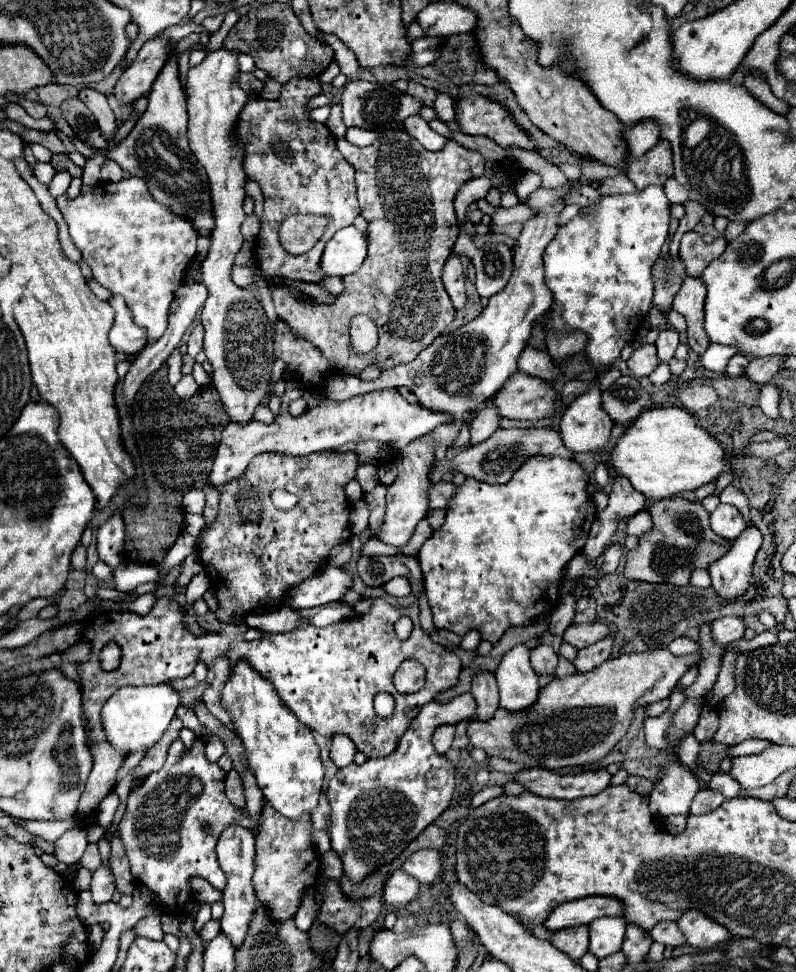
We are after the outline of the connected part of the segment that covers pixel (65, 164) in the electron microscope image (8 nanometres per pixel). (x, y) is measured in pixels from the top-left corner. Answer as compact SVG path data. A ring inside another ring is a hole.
M61 154L61 156L53 156L53 158L51 158L51 166L53 166L57 172L59 172L59 170L69 170L73 176L81 176L81 168L77 168L77 166L75 166L67 156L63 156L63 154Z

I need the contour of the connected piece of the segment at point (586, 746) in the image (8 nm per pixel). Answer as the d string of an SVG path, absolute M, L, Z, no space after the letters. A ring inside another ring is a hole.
M649 650L649 652L637 652L637 654L625 654L619 658L605 660L599 668L593 668L591 672L575 672L563 678L553 678L547 686L539 690L539 696L535 704L521 712L509 712L499 708L491 720L479 722L469 720L467 724L467 736L475 748L483 748L489 756L499 756L517 764L523 764L527 768L545 766L551 770L571 768L571 766L585 766L595 764L601 758L605 758L613 746L625 736L633 712L641 704L653 704L657 700L663 700L671 696L675 684L687 670L687 666L697 664L701 660L699 651L689 656L673 656L669 650Z

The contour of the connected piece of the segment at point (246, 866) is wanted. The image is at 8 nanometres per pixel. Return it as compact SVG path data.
M241 824L227 826L217 842L217 858L219 858L219 866L223 868L223 872L227 876L227 886L223 890L225 914L221 918L221 930L231 938L233 946L237 948L243 944L243 938L247 934L247 924L249 924L255 908L259 908L259 904L261 904L257 900L253 884L251 884L251 876L253 876L253 868L255 868L255 834L249 828L243 828Z

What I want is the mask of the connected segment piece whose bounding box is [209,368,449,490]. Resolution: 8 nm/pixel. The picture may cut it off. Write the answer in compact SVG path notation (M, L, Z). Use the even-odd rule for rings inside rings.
M289 368L283 372L283 380L287 382L286 390L281 398L281 410L273 424L267 426L267 424L251 420L247 426L239 426L239 424L229 422L227 428L223 430L217 456L213 462L213 470L209 474L209 484L213 488L221 490L231 480L237 480L245 472L247 464L263 452L307 456L311 452L321 452L321 450L339 450L347 442L359 444L363 440L377 440L395 450L401 450L411 440L429 434L435 426L449 420L447 414L431 412L423 408L421 404L409 404L397 390L377 390L377 392L349 398L345 402L323 400L321 406L301 414L299 418L293 418L289 414L289 404L302 396L304 389Z

